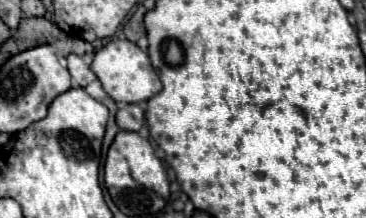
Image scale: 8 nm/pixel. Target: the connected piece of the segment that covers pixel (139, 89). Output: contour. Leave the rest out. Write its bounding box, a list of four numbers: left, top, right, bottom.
[91,40,161,104]

